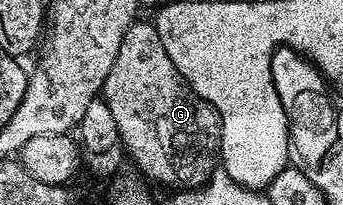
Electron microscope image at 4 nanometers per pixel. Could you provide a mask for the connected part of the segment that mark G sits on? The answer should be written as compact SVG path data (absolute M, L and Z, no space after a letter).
M140 22L130 24L126 29L126 37L122 37L118 57L114 57L114 65L104 82L103 101L110 105L122 147L128 150L129 157L136 162L135 170L145 180L164 183L169 179L172 183L181 183L178 185L184 189L202 187L218 159L220 115L212 104L194 93L192 86L178 73L174 61L166 57L166 49L162 49L162 37L158 37L155 22Z

